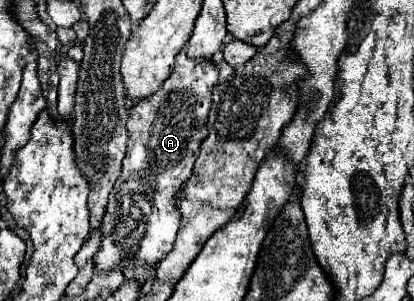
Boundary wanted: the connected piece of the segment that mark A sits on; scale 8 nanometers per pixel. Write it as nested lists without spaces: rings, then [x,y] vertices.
[[[185,51],[179,53],[177,65],[171,77],[151,95],[135,103],[129,111],[129,149],[123,159],[123,173],[119,177],[119,187],[113,187],[109,195],[109,205],[103,217],[103,237],[101,247],[95,253],[95,273],[107,275],[117,267],[137,265],[137,267],[155,267],[171,251],[177,229],[179,229],[179,211],[175,211],[173,201],[181,185],[191,177],[195,159],[199,157],[199,147],[207,137],[207,113],[211,109],[211,91],[219,71],[209,59],[189,59]]]

